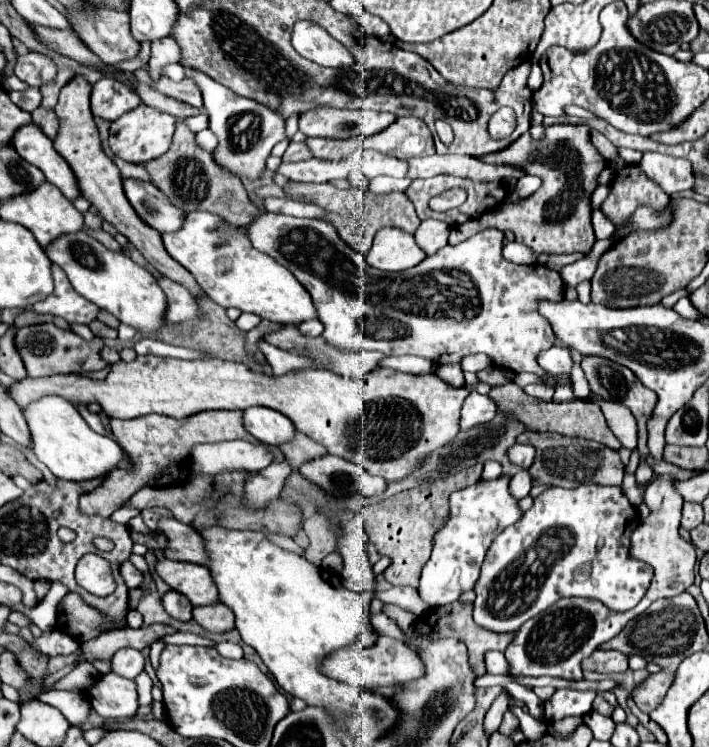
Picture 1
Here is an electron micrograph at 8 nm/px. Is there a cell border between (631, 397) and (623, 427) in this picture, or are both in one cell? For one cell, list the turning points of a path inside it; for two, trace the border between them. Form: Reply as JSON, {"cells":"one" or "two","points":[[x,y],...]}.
{"cells":"two","points":[[592,395],[599,395],[607,402],[619,403],[621,406],[626,406],[632,412],[637,423],[636,452]]}

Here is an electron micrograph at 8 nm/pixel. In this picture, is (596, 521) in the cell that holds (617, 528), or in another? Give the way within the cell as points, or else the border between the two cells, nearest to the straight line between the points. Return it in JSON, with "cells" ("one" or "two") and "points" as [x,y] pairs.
{"cells":"one","points":[[610,521]]}

